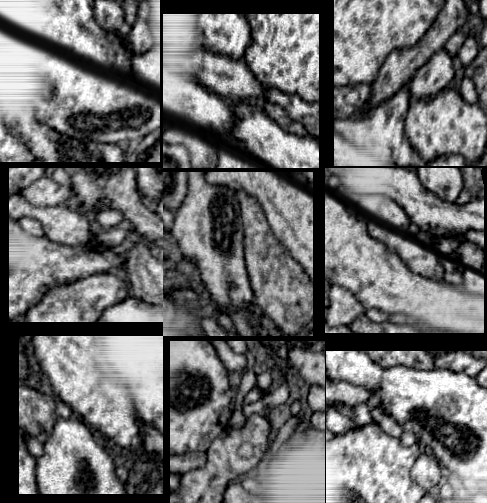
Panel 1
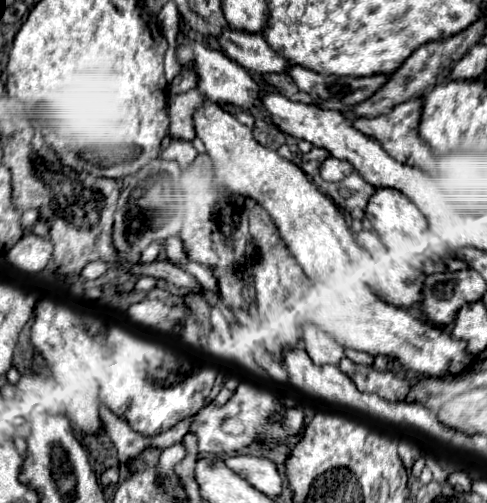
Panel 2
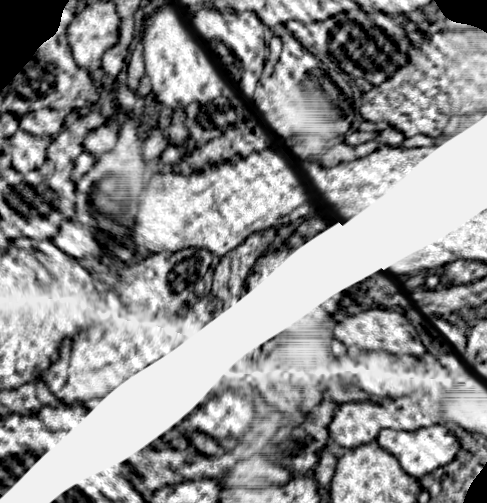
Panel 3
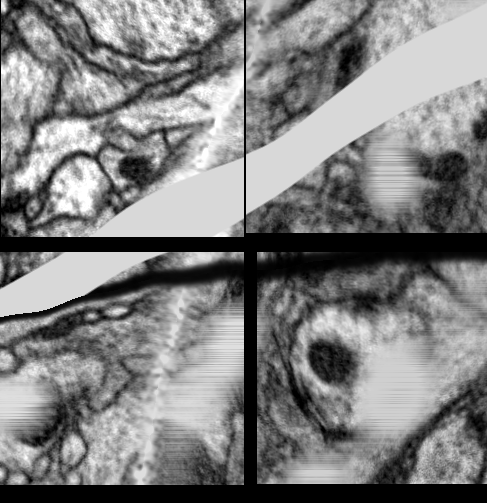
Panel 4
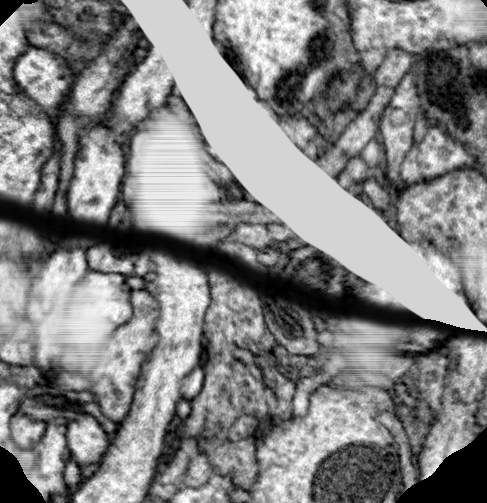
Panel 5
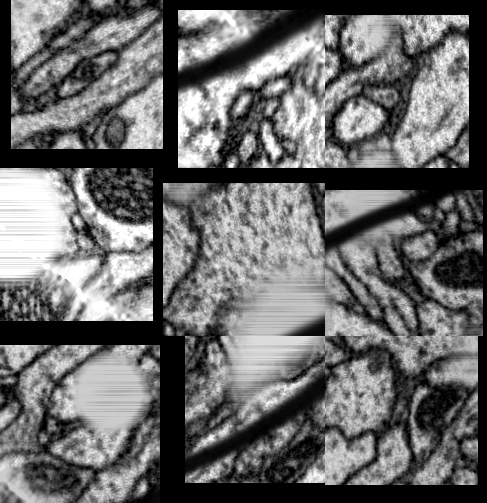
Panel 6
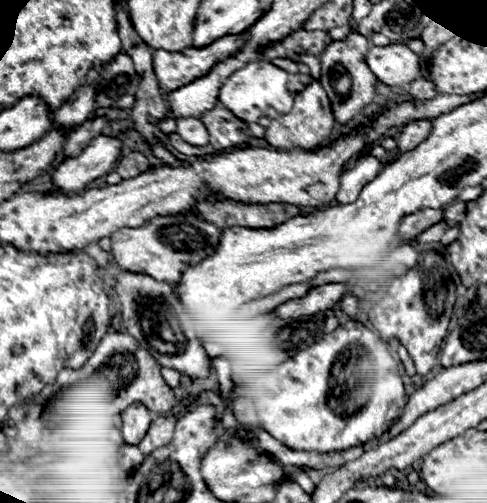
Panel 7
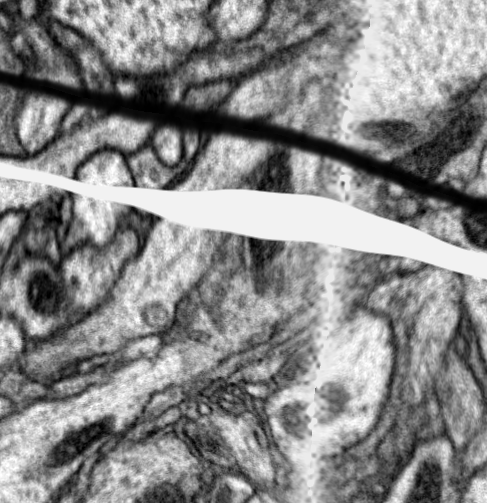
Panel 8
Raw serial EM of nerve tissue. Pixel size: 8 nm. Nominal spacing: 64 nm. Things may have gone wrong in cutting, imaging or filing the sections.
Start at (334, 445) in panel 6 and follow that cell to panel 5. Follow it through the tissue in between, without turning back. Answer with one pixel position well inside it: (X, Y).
(20, 349)

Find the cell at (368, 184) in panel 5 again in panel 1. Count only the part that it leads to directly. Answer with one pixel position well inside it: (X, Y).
(153, 282)

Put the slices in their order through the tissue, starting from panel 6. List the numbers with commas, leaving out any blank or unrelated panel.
6, 3, 7, 8, 2, 1, 4, 5

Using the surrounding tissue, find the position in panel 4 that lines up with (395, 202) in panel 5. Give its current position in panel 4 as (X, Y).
(415, 270)

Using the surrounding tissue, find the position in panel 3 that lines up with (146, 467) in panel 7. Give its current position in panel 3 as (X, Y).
(22, 103)

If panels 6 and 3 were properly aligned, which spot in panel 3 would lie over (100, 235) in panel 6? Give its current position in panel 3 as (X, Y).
(260, 42)

